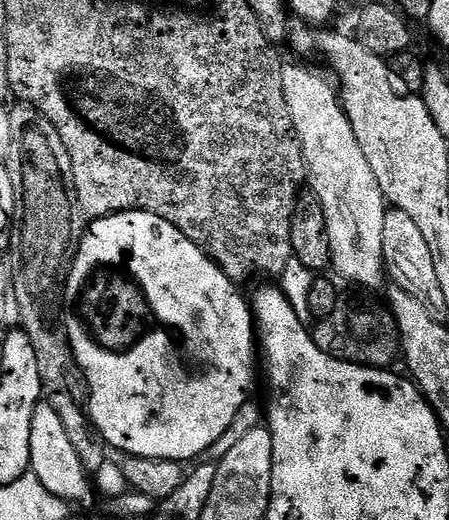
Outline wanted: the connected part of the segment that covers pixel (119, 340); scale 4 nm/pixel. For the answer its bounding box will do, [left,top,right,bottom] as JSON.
[61,210,257,464]

